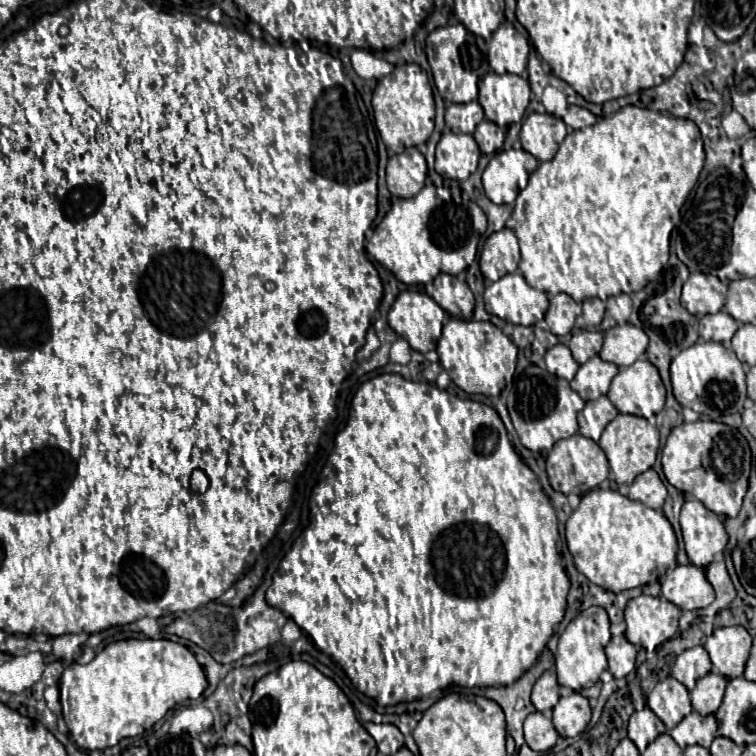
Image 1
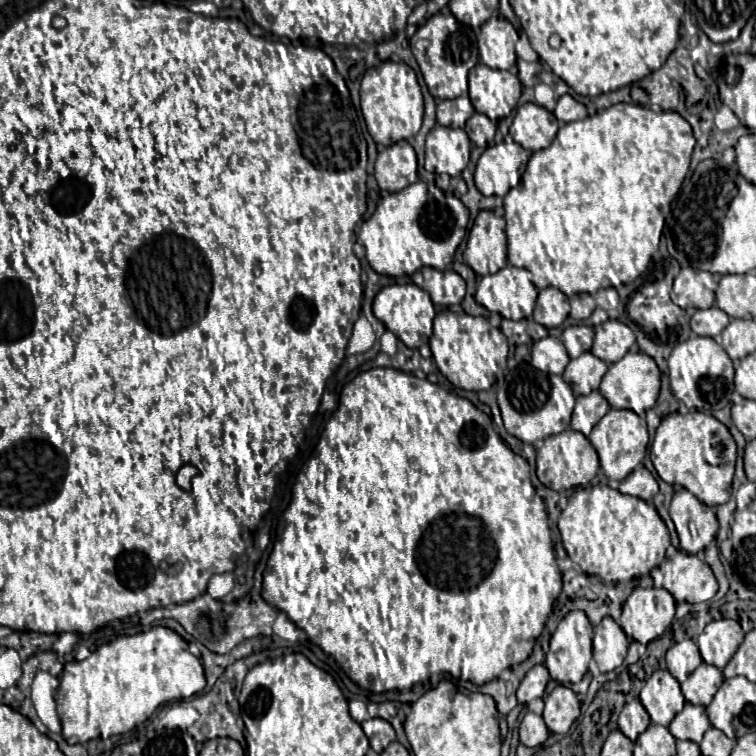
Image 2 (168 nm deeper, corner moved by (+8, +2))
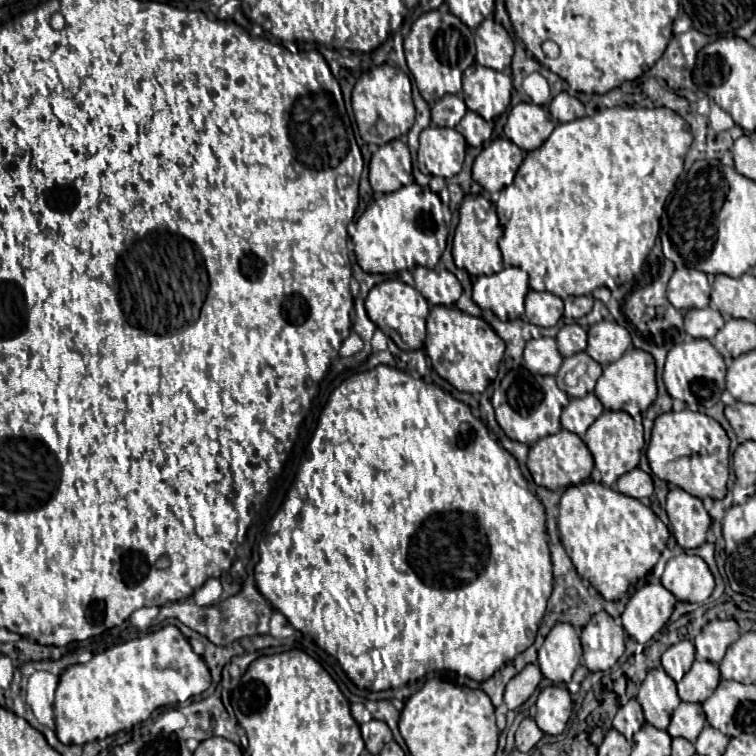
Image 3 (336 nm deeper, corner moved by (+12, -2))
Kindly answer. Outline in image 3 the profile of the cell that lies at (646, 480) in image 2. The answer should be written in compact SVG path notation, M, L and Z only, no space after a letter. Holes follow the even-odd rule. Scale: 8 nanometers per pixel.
M634 468L632 472L624 474L618 478L618 490L626 496L632 496L632 498L650 498L652 492L654 492L654 486L652 486L652 478L640 470L640 468Z

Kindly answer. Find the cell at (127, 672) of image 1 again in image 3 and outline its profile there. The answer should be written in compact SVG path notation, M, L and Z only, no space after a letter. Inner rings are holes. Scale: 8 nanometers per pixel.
M164 626L158 632L152 632L144 638L136 638L118 646L112 646L96 654L86 664L74 664L60 674L54 700L54 720L56 736L62 744L86 744L92 740L102 740L120 730L132 728L150 718L150 714L160 706L182 704L190 696L202 694L210 686L210 672L204 660L194 654L190 642L182 636L176 626Z

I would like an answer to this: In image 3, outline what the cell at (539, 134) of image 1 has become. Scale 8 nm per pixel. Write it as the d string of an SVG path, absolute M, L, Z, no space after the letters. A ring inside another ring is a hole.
M522 102L510 110L508 122L504 126L504 134L518 148L536 150L540 148L540 144L544 144L544 140L548 140L554 128L556 122L552 120L546 108Z

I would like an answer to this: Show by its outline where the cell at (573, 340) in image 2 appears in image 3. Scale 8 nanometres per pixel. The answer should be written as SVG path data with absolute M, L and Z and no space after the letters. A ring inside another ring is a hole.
M578 324L564 326L558 332L556 342L558 342L558 350L560 350L560 354L564 358L566 356L574 356L576 352L586 350L586 330L582 326L578 326Z

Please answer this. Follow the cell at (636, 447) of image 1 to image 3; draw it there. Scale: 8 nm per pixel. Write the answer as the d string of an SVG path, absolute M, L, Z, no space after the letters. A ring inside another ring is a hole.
M604 410L600 414L600 418L588 428L584 442L594 456L594 464L600 470L602 482L606 486L612 486L622 474L634 470L638 466L642 446L644 446L640 424L636 424L634 418L628 416L628 412L612 412L612 410Z

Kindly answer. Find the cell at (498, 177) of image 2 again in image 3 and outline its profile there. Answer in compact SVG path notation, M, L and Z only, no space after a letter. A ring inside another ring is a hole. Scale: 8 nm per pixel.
M498 138L476 156L472 166L472 178L486 192L500 192L502 188L512 184L522 160L524 150L520 150L508 138Z

